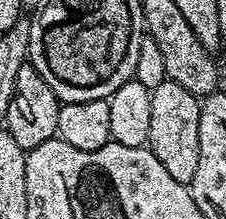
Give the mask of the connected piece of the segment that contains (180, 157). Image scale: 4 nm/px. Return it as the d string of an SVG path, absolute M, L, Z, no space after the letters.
M166 79L161 86L151 89L151 101L153 107L147 139L151 153L173 178L177 178L177 182L189 186L193 182L193 174L197 174L197 162L201 159L200 97L185 90L185 86L177 86L177 82Z

